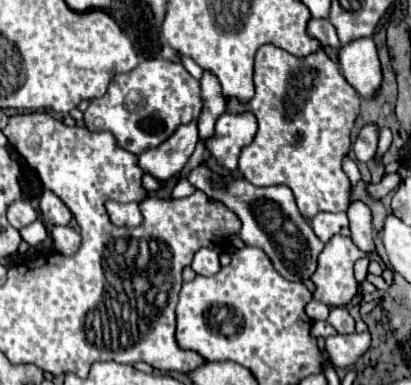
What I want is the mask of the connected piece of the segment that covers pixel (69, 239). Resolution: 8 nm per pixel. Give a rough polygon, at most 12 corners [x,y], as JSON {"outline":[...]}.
{"outline":[[53,225],[55,249],[73,255],[81,235],[73,227]]}

